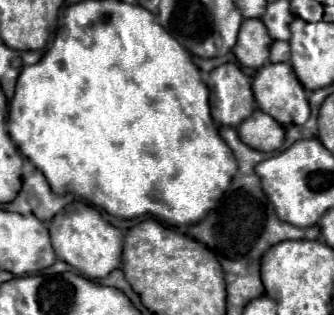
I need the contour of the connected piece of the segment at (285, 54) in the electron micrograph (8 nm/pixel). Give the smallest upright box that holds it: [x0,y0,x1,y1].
[270,42,290,62]

